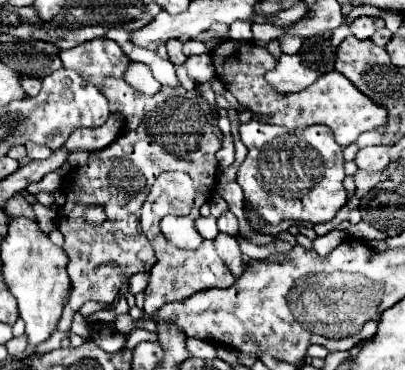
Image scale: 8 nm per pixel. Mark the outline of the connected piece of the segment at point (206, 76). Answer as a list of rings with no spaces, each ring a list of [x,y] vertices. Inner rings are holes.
[[[208,53],[204,55],[198,55],[198,57],[188,57],[186,59],[186,69],[188,69],[188,77],[200,85],[200,83],[206,83],[210,81],[216,73],[214,73],[214,67],[212,67],[212,59]]]

